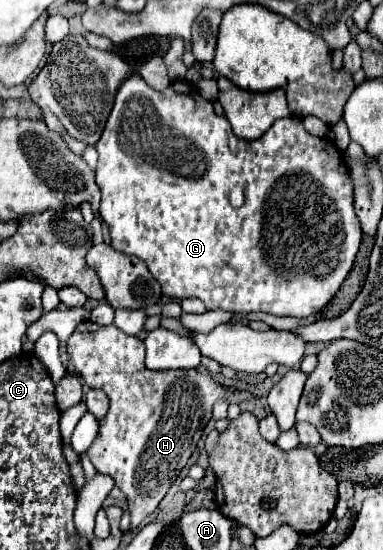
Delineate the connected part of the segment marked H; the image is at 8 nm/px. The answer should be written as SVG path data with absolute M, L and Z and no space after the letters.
M81 322L77 330L71 334L67 342L67 354L71 368L75 374L89 386L103 390L111 404L109 412L103 420L99 420L99 434L97 440L89 446L87 454L97 472L107 474L115 480L115 486L127 496L131 526L129 530L137 528L149 514L155 512L163 496L167 494L169 486L175 482L179 472L185 468L189 456L193 454L205 424L211 420L211 408L217 400L227 400L229 404L241 404L245 400L253 400L249 392L237 392L217 384L209 374L199 370L169 370L169 372L153 372L145 366L145 344L137 336L129 336L121 332L115 324L93 324Z

